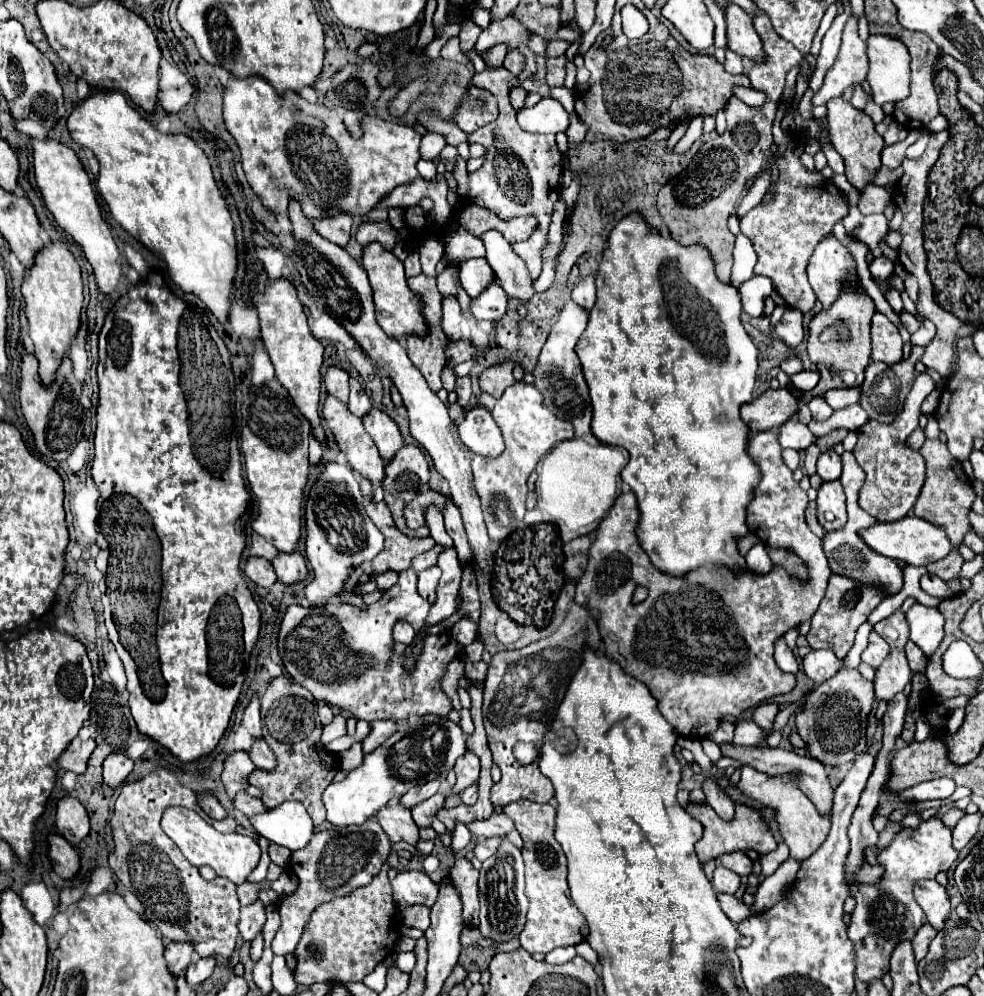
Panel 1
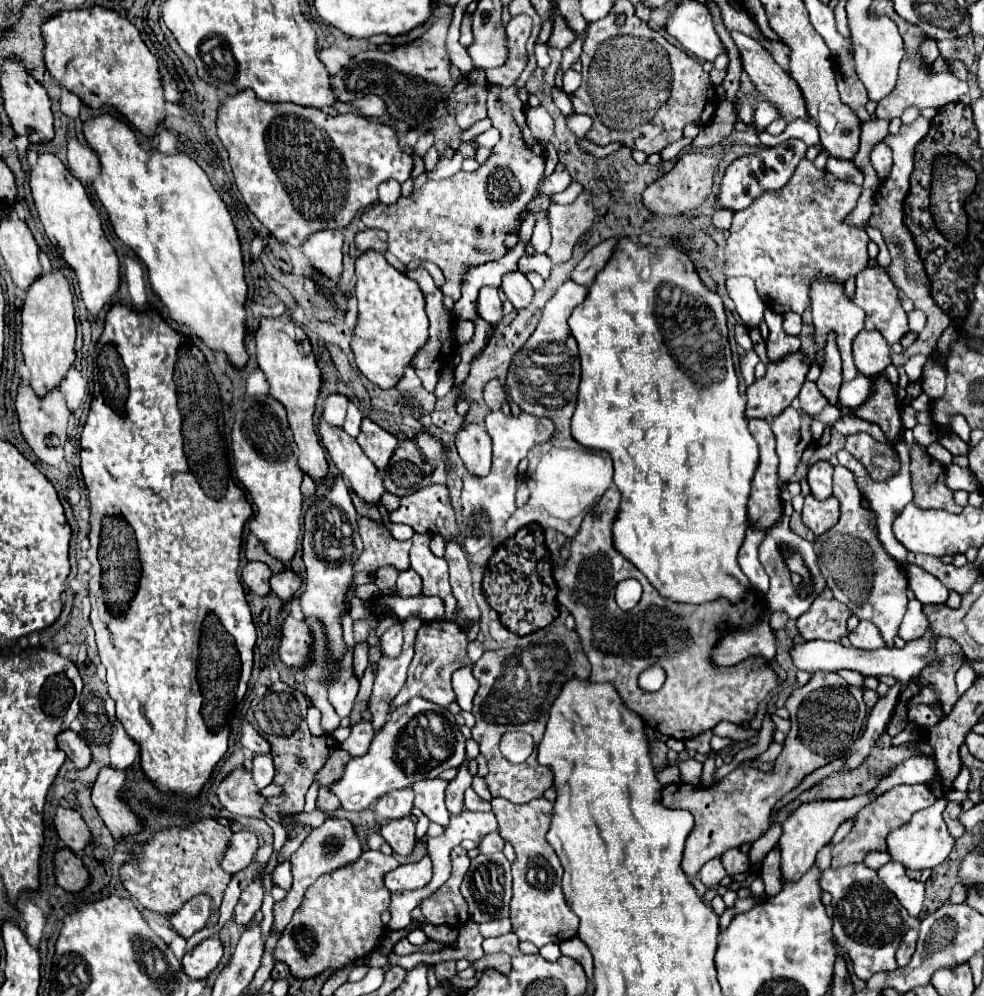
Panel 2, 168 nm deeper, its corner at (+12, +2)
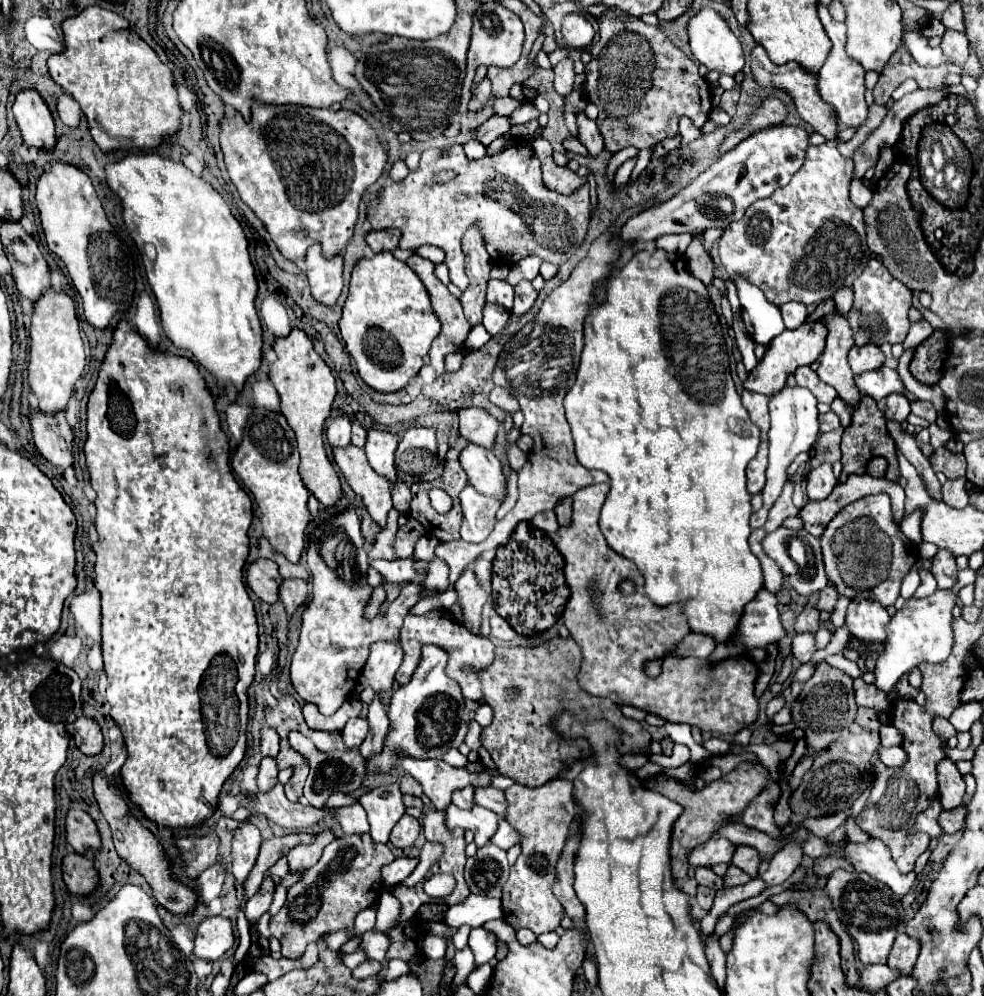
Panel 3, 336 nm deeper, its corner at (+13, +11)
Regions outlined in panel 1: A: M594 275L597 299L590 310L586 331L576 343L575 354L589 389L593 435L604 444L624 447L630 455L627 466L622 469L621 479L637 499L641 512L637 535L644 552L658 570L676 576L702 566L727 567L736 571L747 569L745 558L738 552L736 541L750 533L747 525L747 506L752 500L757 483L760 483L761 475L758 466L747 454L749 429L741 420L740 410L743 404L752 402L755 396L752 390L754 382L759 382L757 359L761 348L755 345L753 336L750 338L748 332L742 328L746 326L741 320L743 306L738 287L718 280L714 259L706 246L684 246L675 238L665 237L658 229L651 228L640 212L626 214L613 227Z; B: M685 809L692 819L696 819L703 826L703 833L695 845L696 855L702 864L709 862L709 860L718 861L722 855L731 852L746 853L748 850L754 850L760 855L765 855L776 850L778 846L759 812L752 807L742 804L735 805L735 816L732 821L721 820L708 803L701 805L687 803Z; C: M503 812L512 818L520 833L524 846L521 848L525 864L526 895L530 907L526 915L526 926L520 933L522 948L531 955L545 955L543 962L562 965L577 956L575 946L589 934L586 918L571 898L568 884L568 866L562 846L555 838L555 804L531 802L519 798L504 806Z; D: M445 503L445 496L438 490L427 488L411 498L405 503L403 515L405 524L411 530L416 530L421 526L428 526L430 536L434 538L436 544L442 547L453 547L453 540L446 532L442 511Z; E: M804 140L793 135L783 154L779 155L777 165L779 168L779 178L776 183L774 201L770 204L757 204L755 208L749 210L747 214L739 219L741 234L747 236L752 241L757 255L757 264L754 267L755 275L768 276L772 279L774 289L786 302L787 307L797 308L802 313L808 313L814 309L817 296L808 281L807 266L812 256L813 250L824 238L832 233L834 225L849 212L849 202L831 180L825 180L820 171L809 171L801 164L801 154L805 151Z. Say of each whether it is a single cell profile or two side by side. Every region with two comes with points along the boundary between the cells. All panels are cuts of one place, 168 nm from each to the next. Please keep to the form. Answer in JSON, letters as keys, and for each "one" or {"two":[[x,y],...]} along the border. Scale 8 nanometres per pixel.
{"A":"one","B":"one","C":{"two":[[574,947],[571,945],[559,946],[544,954]]},"D":{"two":[[440,510],[434,504],[429,504],[422,511],[426,524]]},"E":"one"}

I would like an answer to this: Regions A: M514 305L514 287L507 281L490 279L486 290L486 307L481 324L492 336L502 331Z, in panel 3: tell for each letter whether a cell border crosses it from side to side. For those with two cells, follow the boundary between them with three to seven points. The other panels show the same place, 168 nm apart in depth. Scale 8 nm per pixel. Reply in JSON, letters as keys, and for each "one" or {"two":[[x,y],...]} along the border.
{"A":{"two":[[486,302],[495,302],[508,312]]}}

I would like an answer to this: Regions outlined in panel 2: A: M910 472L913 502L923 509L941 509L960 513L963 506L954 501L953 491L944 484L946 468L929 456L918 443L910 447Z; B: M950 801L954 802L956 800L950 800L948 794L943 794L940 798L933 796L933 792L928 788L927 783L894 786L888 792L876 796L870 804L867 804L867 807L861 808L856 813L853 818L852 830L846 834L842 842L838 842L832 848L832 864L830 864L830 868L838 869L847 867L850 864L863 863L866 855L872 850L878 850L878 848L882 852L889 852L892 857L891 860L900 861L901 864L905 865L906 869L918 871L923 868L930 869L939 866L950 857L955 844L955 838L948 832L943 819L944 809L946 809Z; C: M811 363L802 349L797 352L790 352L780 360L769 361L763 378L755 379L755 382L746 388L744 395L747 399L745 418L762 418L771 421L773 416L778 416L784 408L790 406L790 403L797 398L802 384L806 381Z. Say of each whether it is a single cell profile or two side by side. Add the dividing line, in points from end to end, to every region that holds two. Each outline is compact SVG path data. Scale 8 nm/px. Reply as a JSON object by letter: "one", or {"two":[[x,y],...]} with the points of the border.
{"A":"one","B":{"two":[[937,798],[927,807],[917,811],[908,821],[894,829],[886,837],[887,851]]},"C":"one"}

